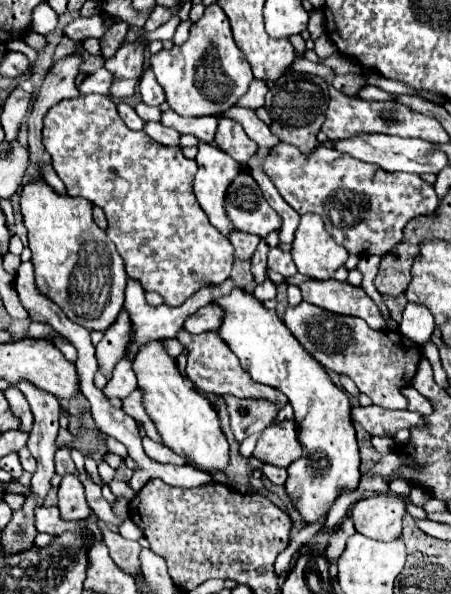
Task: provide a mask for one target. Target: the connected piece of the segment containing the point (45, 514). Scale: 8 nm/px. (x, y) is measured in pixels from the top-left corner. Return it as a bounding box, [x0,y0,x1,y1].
[35,506,85,534]

